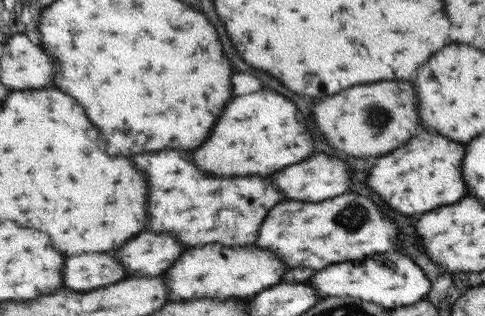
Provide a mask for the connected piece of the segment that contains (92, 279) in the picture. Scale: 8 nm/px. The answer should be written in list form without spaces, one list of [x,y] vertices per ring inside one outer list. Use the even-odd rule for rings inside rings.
[[[84,253],[66,259],[66,288],[76,292],[88,292],[118,284],[127,279],[122,263],[110,253]]]

